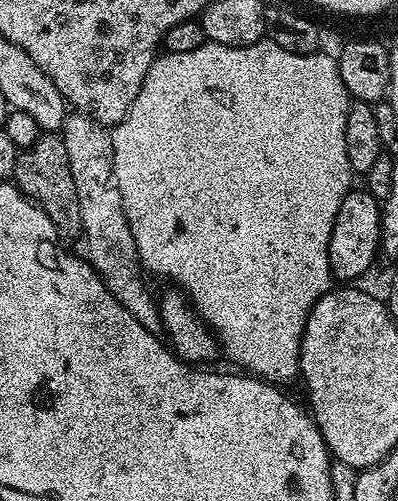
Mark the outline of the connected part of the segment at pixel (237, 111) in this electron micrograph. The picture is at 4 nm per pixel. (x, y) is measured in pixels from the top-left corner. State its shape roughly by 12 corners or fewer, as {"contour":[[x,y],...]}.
{"contour":[[158,54],[111,131],[150,276],[298,378],[351,190],[336,58]]}

